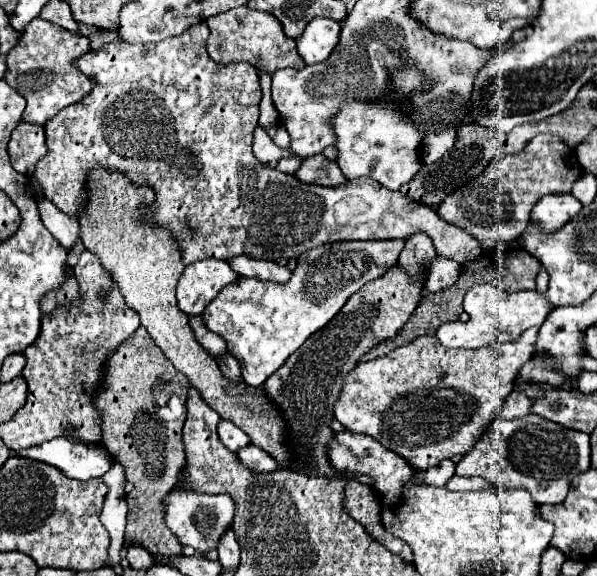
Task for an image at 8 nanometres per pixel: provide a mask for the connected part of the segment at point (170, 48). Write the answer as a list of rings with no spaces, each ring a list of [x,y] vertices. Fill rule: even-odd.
[[[197,23],[191,25],[189,29],[185,29],[181,35],[171,37],[171,39],[163,39],[159,43],[145,43],[145,45],[131,45],[131,43],[123,43],[123,41],[113,41],[113,43],[105,43],[99,49],[93,49],[89,53],[85,53],[83,57],[75,59],[73,65],[87,77],[95,79],[95,87],[91,89],[89,95],[85,95],[79,103],[65,107],[63,111],[59,111],[53,119],[49,119],[45,123],[45,139],[47,139],[47,153],[43,159],[39,159],[39,163],[35,165],[35,173],[33,177],[37,179],[37,183],[41,185],[41,191],[47,199],[51,199],[59,209],[77,215],[77,211],[83,207],[81,203],[85,201],[83,193],[85,193],[85,181],[87,181],[87,173],[91,169],[111,169],[111,171],[123,171],[135,185],[149,185],[155,191],[157,201],[153,203],[151,211],[147,211],[147,219],[151,225],[159,225],[159,227],[167,227],[177,243],[179,249],[183,253],[183,263],[191,265],[197,263],[201,259],[231,259],[237,255],[249,255],[255,259],[291,259],[291,257],[299,257],[305,251],[309,251],[311,247],[319,247],[325,245],[329,241],[353,241],[353,239],[405,239],[407,235],[411,235],[411,231],[427,231],[427,235],[431,235],[433,245],[437,249],[439,255],[449,257],[453,261],[457,261],[459,265],[477,259],[481,255],[481,245],[477,239],[473,239],[471,235],[467,235],[465,231],[459,231],[459,227],[449,227],[447,221],[443,221],[435,209],[425,207],[421,203],[415,203],[413,199],[409,199],[407,195],[403,195],[401,191],[389,191],[383,185],[379,185],[377,181],[373,181],[371,177],[361,177],[361,179],[351,179],[347,185],[343,187],[319,187],[319,185],[307,185],[301,183],[297,177],[293,175],[285,175],[277,169],[269,169],[267,165],[263,165],[261,161],[255,159],[253,155],[253,129],[257,125],[259,119],[259,101],[261,101],[261,87],[259,87],[259,77],[255,73],[255,68],[247,62],[227,63],[227,65],[219,65],[215,63],[205,49],[205,41],[209,37],[209,29],[205,23]]]

